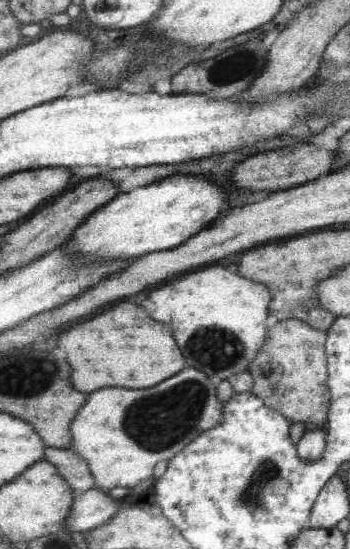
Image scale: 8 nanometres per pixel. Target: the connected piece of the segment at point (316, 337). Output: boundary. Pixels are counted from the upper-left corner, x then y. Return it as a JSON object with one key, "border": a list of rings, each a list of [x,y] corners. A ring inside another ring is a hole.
{"border":[[[297,319],[277,321],[270,328],[264,346],[257,352],[253,364],[247,371],[253,380],[252,393],[258,396],[264,406],[275,410],[290,423],[302,422],[306,427],[324,428],[330,402],[325,341],[325,332],[321,330],[318,332],[318,329],[314,329],[306,322]]]}

